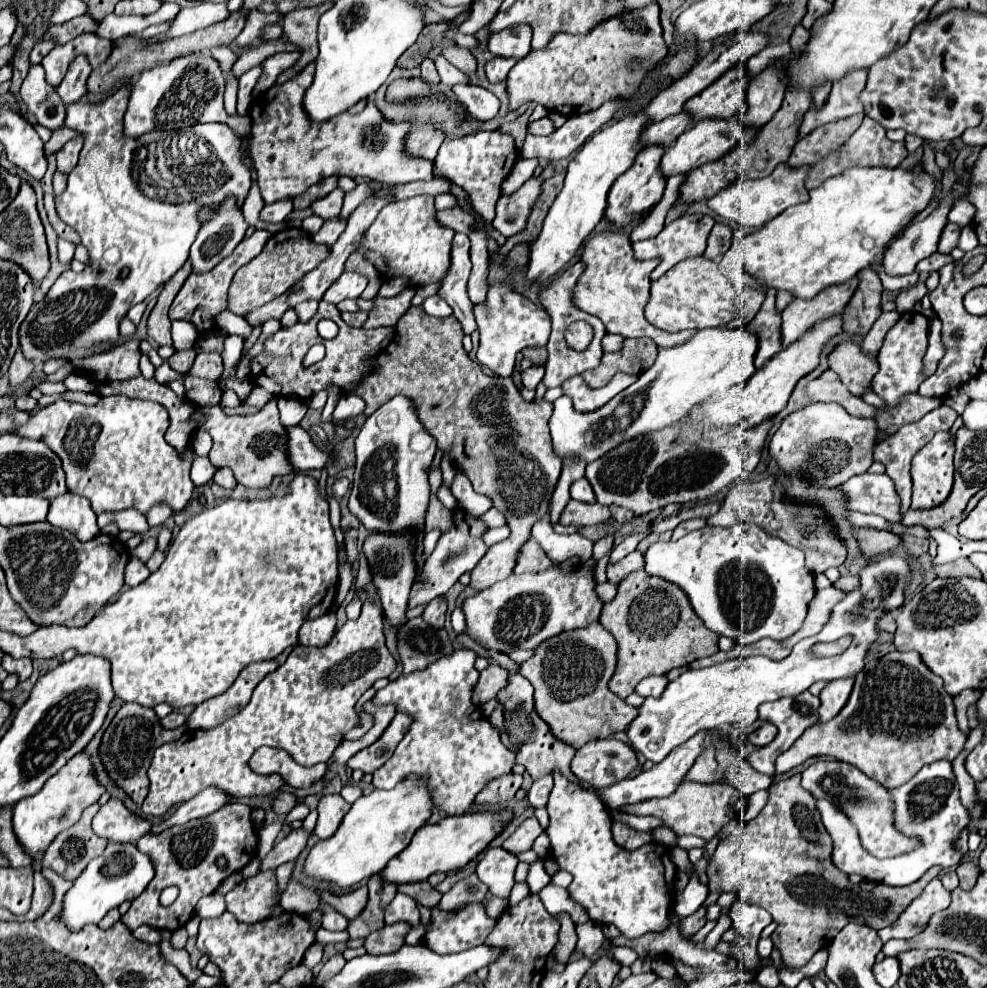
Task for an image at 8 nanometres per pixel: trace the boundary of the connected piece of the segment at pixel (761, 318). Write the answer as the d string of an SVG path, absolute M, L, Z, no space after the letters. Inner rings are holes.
M767 289L765 301L749 327L759 337L755 367L763 367L775 353L781 351L781 313L775 309L775 291Z

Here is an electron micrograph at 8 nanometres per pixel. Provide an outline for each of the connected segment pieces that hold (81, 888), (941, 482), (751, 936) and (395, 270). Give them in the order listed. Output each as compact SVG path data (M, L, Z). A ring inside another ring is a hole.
M109 843L107 849L99 857L95 857L75 879L75 885L65 895L61 921L67 923L67 927L73 931L79 931L87 923L97 925L109 909L115 909L123 901L133 901L135 897L139 897L153 875L155 869L149 855L141 853L135 843Z
M941 431L935 435L911 461L911 475L913 475L913 509L931 509L941 505L953 487L953 453L955 453L955 439L949 431Z
M737 899L729 910L732 920L732 928L739 933L737 945L743 953L743 965L745 969L755 969L759 963L757 957L757 941L761 931L771 923L771 915L753 903L743 903L743 899Z
M421 195L385 205L375 223L367 229L359 253L363 253L367 259L371 259L371 263L375 263L383 279L407 275L415 287L421 287L437 283L447 275L447 267L451 267L453 235L455 233L451 229L439 227L439 223L435 223L433 197Z

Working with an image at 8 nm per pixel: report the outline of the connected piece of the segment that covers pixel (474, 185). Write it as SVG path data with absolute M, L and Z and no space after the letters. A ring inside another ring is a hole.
M477 131L477 133L465 135L465 137L455 137L455 139L445 141L439 147L439 153L433 161L435 177L447 179L471 195L473 207L479 213L479 217L485 225L485 231L496 241L498 247L504 244L506 238L491 227L491 219L495 217L495 203L501 195L501 183L511 173L517 157L519 157L517 153L519 151L515 147L513 135L509 135L509 133L505 135L501 131Z

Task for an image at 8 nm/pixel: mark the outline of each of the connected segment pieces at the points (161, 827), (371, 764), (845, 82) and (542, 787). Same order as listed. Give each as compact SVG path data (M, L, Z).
M209 787L205 791L201 791L197 797L189 799L187 803L183 803L179 809L173 811L173 815L169 815L163 823L155 825L151 829L151 833L161 833L169 827L175 827L175 825L183 825L191 819L201 819L201 817L207 817L211 813L215 813L219 807L227 805L231 801L231 797L223 791L215 791L215 787Z
M397 713L391 725L385 729L381 739L377 739L375 745L369 745L367 749L359 751L347 765L351 769L361 769L363 773L373 773L377 771L395 751L403 735L407 733L407 727L411 727L411 715L401 715Z
M867 69L851 71L851 75L845 75L843 79L839 79L839 83L833 83L831 95L823 105L823 109L819 111L811 107L811 111L807 111L805 121L801 125L801 137L809 135L819 125L863 113L863 105L859 103L859 93L863 91L865 83L867 83Z
M543 775L541 779L533 781L533 787L529 789L529 801L533 807L545 807L549 793L553 787L553 777L551 775Z

